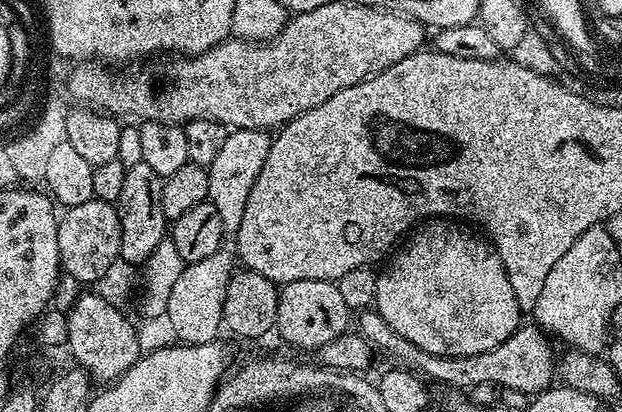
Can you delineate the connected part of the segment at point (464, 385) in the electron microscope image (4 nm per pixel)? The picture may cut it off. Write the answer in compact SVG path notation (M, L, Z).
M374 310L361 311L359 316L359 335L363 336L373 349L380 351L381 348L386 355L396 359L393 361L397 365L403 366L429 381L431 381L430 379L438 380L451 388L469 390L468 388L480 388L483 384L496 384L497 389L510 387L527 394L535 394L544 391L545 388L553 387L554 377L558 372L557 353L552 353L552 348L548 345L549 333L532 322L516 328L510 334L510 338L506 338L504 342L498 342L498 346L494 346L482 354L439 356L430 354L426 350L418 350L418 346L414 346L412 342L406 342L406 338L402 338L402 334L394 334L394 330L390 330L390 326L386 326L386 320Z

